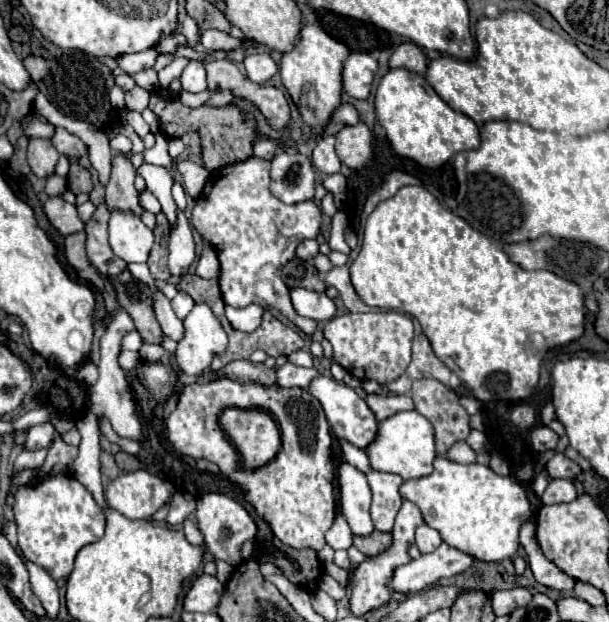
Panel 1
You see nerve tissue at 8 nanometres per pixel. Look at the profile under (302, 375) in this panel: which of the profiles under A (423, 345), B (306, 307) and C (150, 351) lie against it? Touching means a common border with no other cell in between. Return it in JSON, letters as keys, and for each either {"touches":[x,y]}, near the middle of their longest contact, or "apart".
{"A":"apart","B":"apart","C":"apart"}

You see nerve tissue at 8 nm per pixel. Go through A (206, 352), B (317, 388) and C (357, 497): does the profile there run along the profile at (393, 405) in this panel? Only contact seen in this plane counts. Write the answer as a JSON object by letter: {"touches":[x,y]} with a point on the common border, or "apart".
{"A":"apart","B":{"touches":[369,408]},"C":"apart"}

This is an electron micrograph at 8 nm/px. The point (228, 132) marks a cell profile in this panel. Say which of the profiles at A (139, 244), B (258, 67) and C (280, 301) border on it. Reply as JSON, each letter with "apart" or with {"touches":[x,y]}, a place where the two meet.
{"A":"apart","B":"apart","C":{"touches":[230,164]}}

